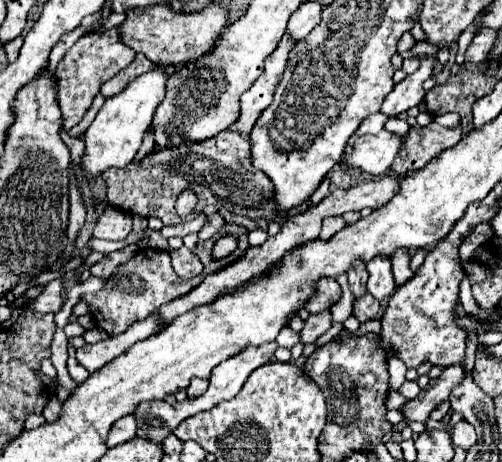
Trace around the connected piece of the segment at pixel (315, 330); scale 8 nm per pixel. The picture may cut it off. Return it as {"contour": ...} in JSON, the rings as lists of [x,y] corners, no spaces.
{"contour":[[[330,310],[328,312],[320,312],[320,316],[308,316],[306,320],[306,326],[304,330],[300,332],[302,336],[302,342],[308,344],[308,342],[316,342],[322,334],[326,334],[332,326],[332,316],[330,316]]]}

